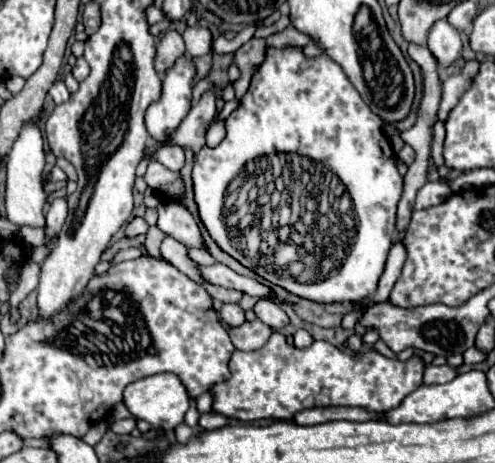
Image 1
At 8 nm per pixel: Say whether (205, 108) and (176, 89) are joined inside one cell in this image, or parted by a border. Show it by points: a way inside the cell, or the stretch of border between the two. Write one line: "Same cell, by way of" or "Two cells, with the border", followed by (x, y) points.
Two cells, with the border (170, 139), (172, 133), (176, 131), (180, 123), (190, 112), (193, 102)

